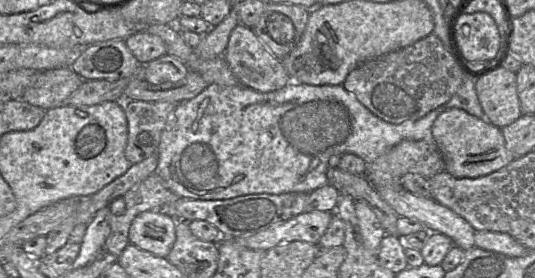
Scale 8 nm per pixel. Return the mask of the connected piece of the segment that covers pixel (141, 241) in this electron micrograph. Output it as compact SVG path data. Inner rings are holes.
M159 211L142 212L131 223L129 243L167 258L176 240L176 224L176 219Z

